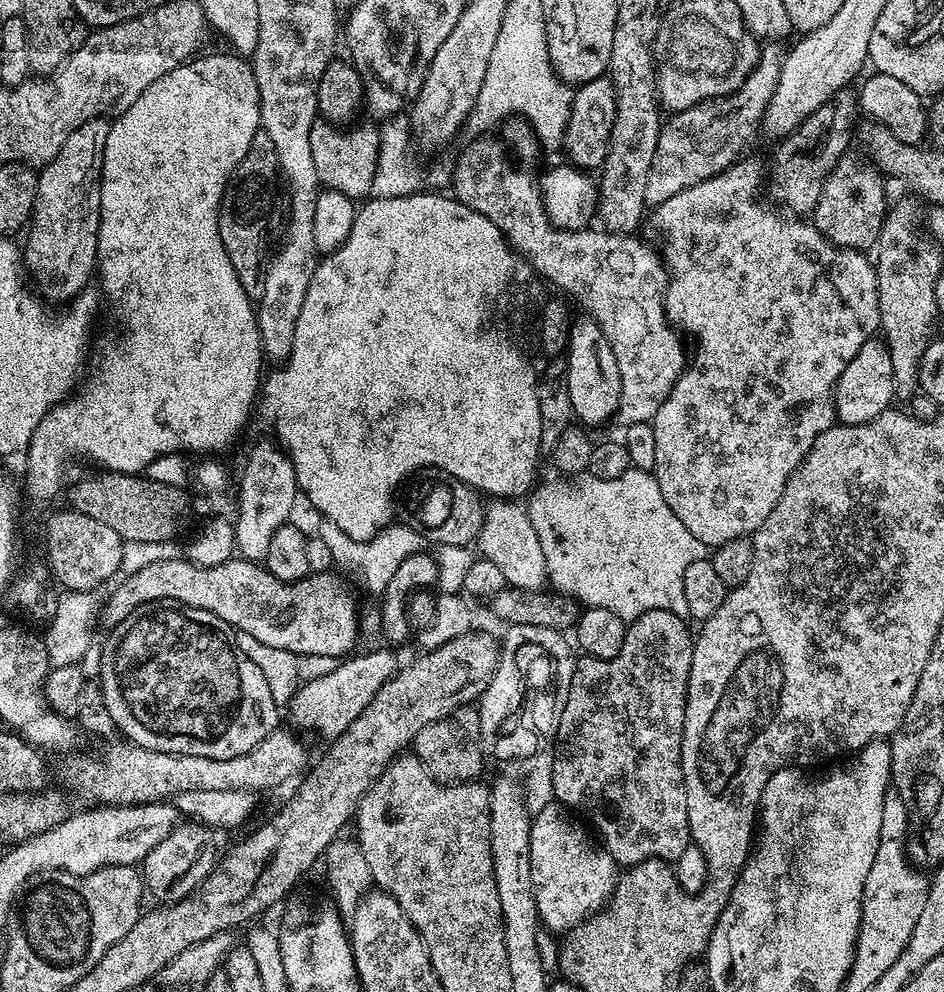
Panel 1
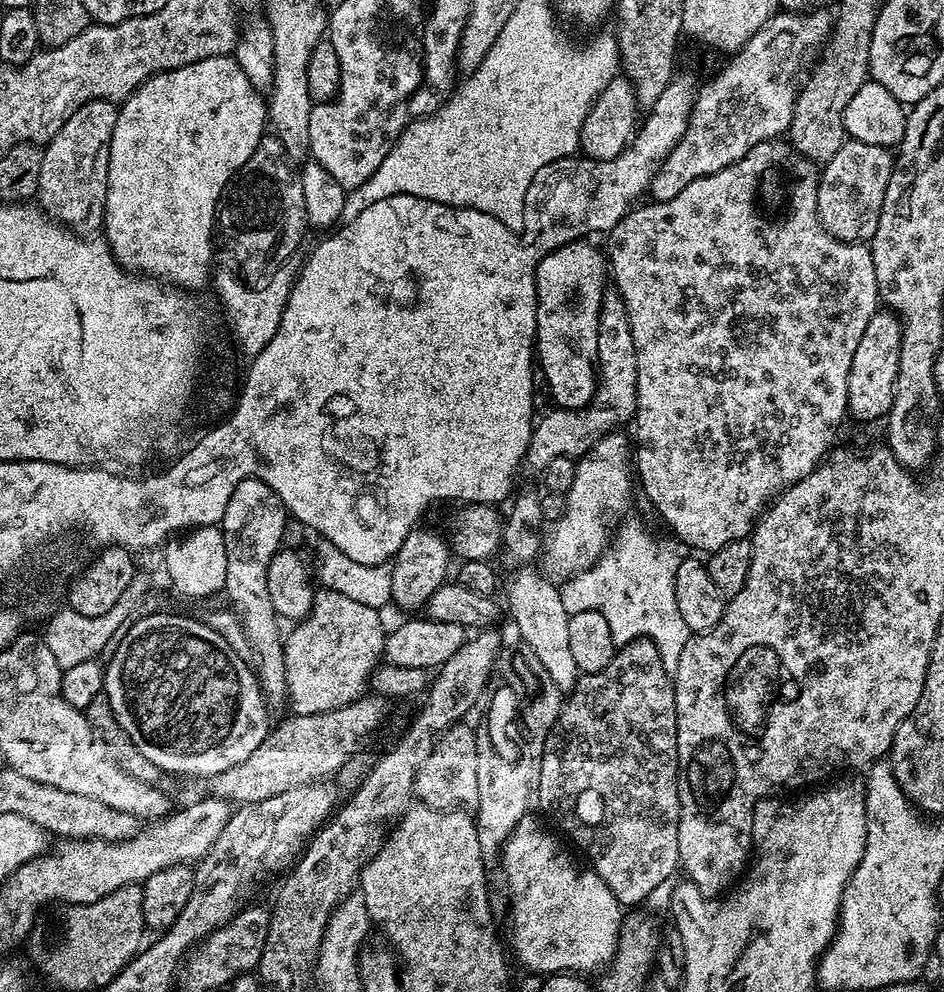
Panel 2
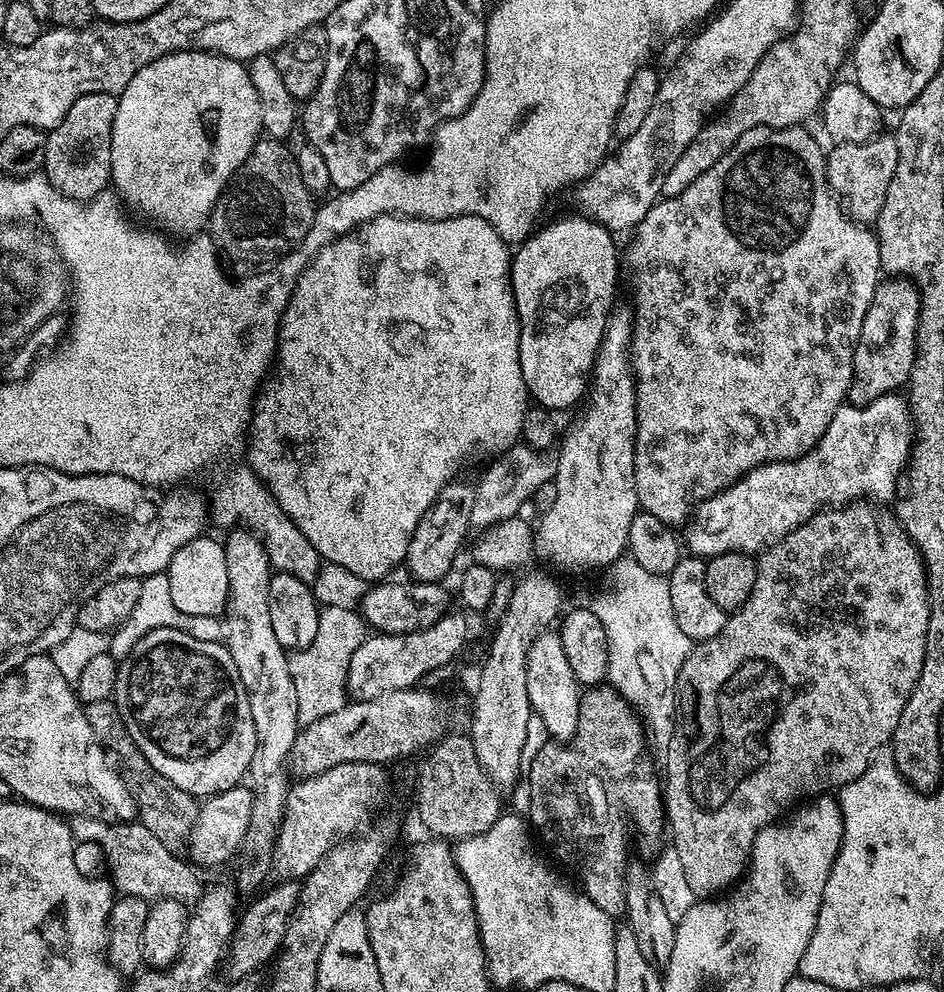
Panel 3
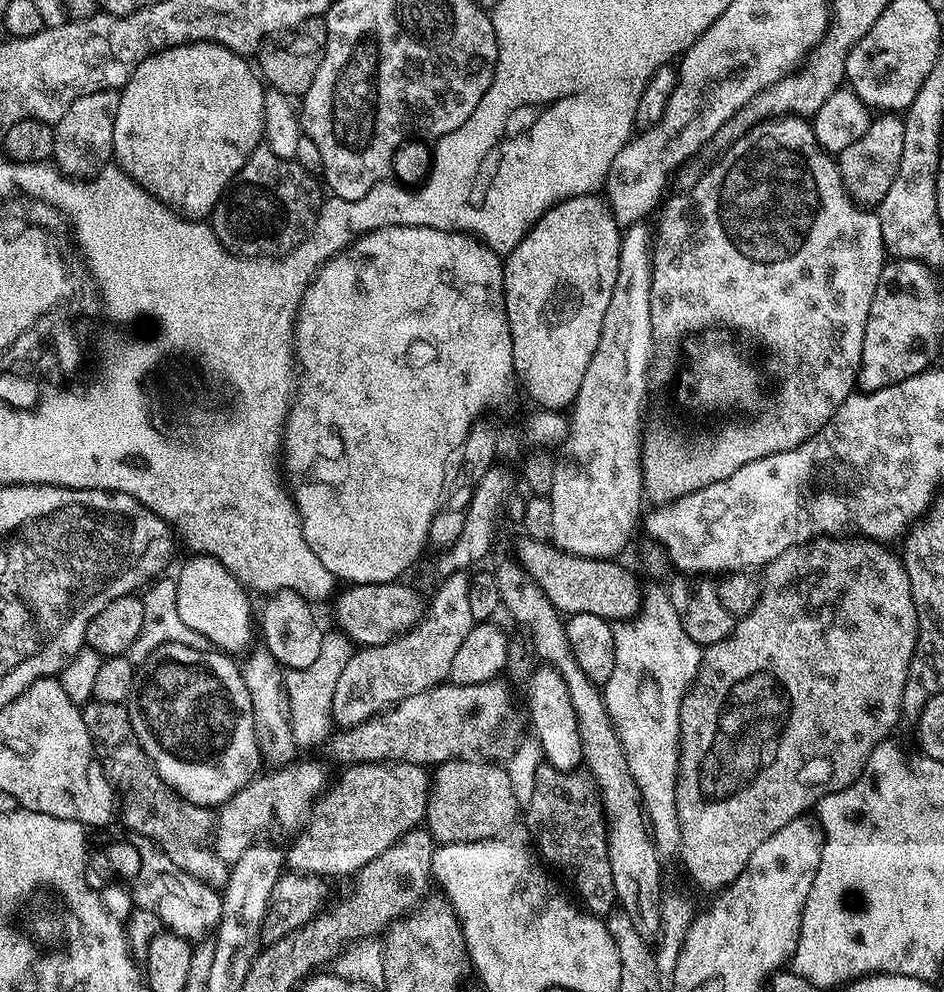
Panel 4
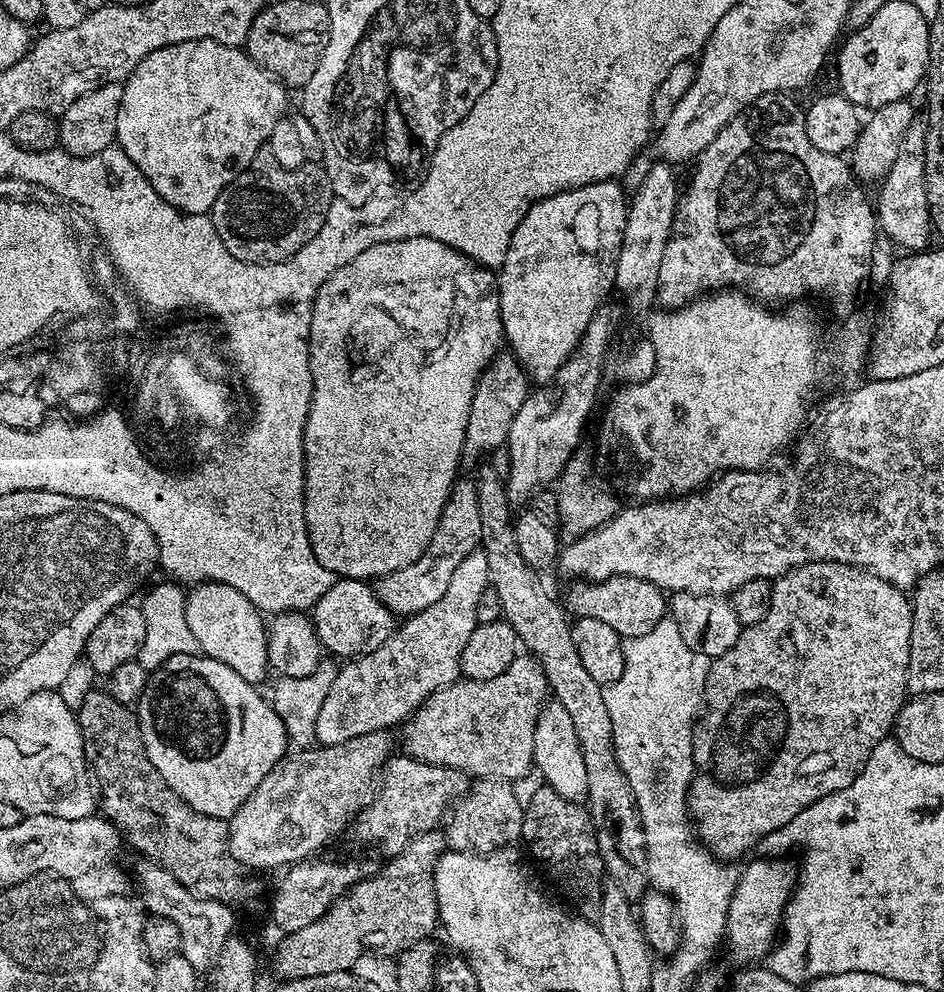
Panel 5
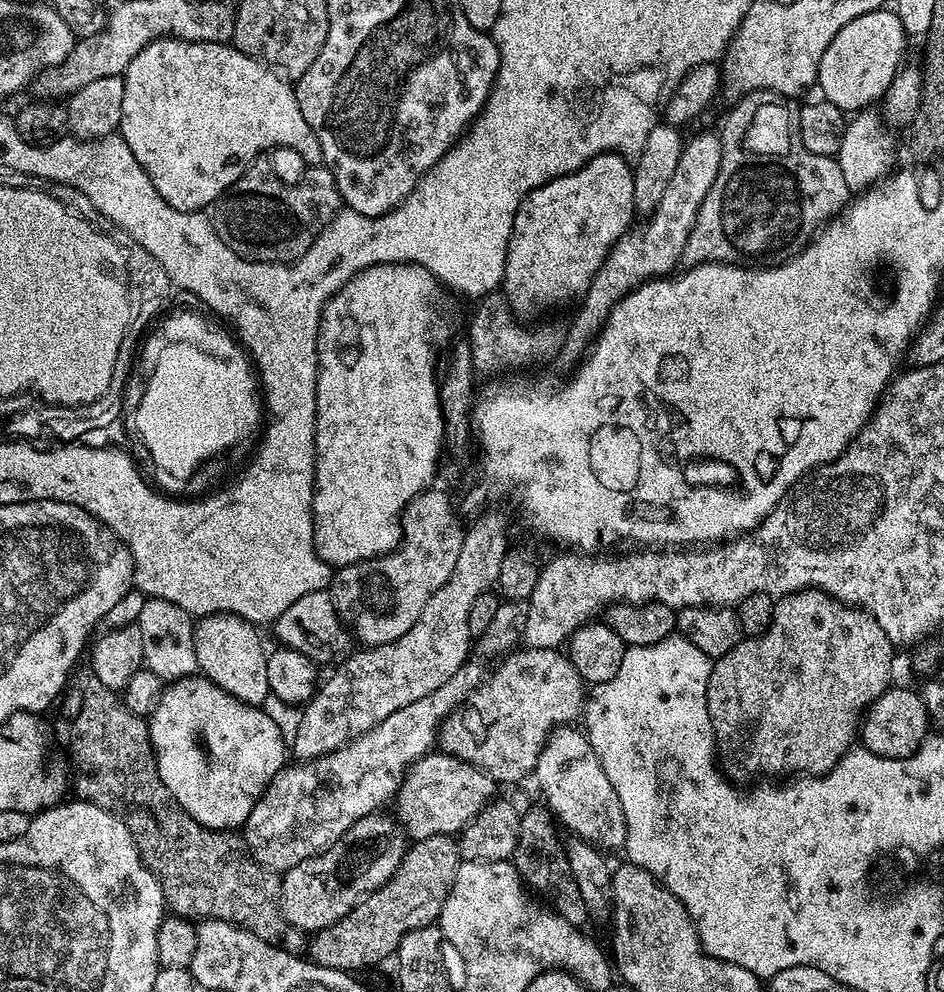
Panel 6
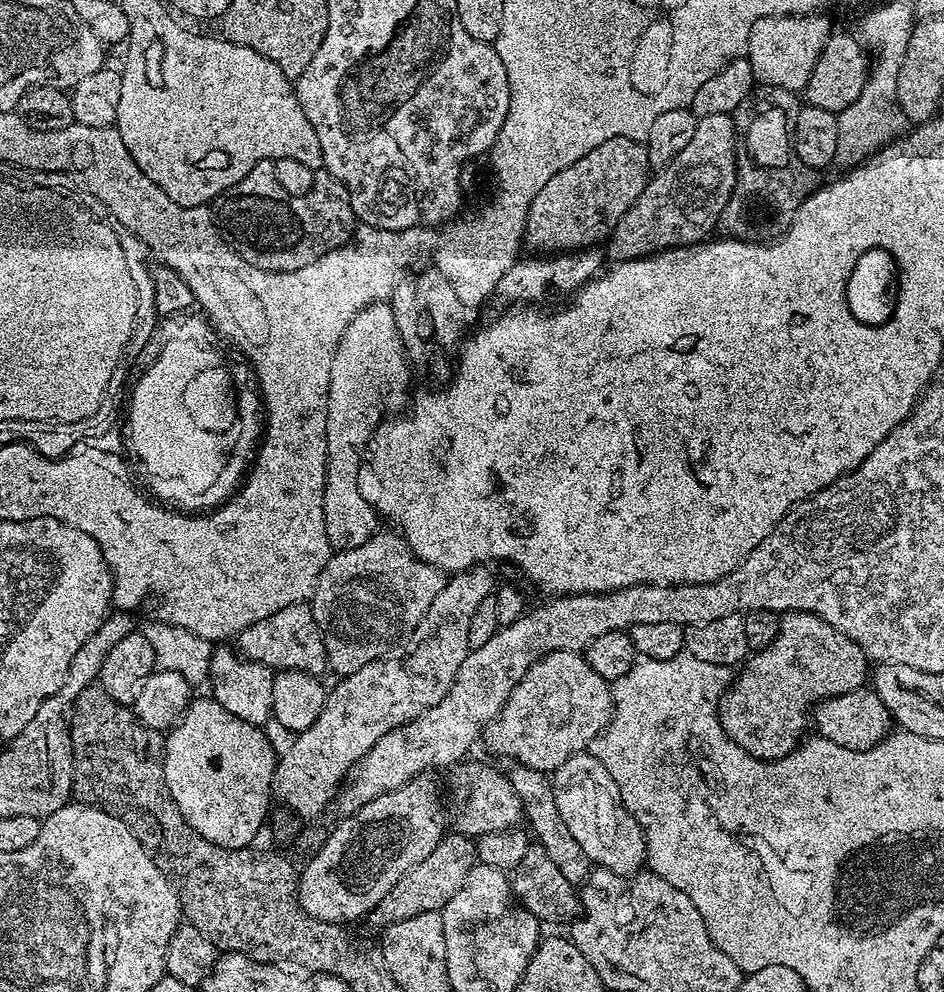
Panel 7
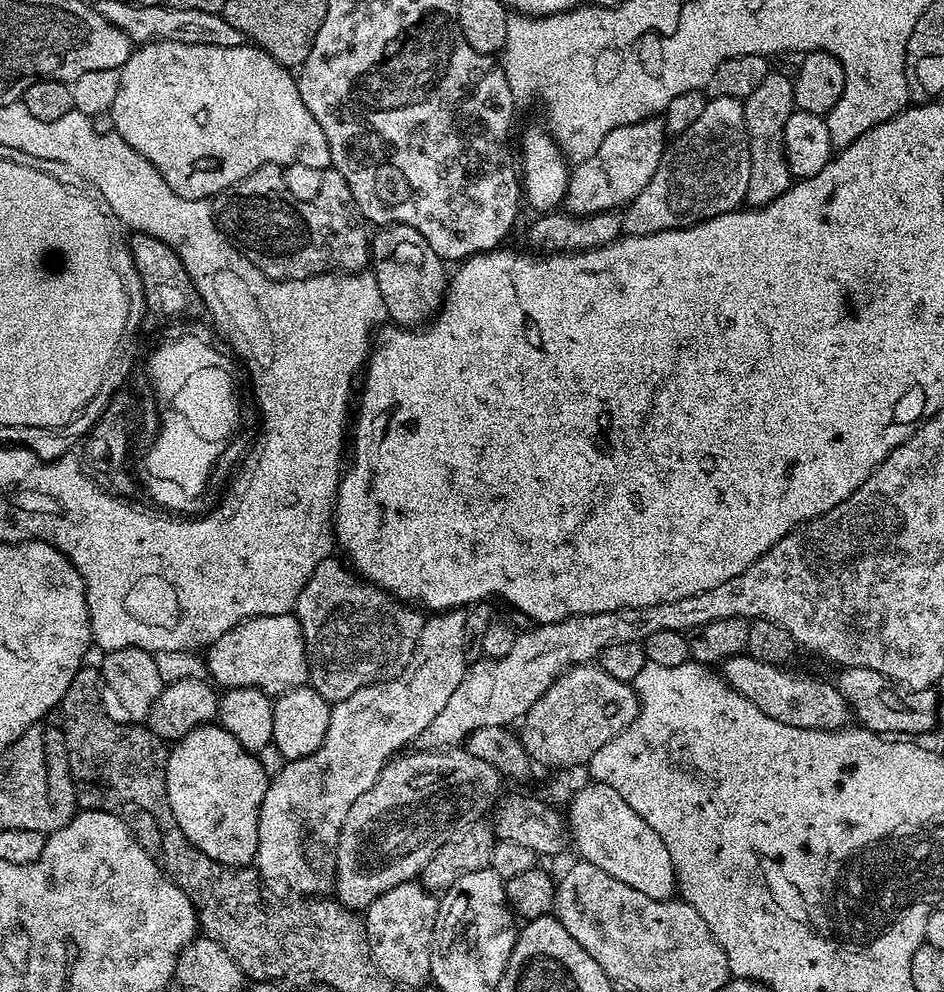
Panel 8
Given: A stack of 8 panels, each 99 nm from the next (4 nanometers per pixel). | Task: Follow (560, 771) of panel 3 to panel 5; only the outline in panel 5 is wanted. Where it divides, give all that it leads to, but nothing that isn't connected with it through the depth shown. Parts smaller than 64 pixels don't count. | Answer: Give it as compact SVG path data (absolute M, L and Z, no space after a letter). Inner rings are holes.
M543 786L524 808L520 840L544 867L545 874L564 891L575 915L595 922L602 906L606 873L588 808L583 803L562 798L558 790Z

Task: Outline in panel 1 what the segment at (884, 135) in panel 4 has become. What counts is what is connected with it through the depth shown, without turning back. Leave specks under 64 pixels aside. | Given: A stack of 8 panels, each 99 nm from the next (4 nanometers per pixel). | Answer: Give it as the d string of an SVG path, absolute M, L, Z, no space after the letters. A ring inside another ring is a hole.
M846 154L830 170L822 186L822 194L818 194L814 223L829 242L840 248L868 250L875 245L878 234L882 230L886 211L886 203L884 204L886 180L867 155L852 155Z

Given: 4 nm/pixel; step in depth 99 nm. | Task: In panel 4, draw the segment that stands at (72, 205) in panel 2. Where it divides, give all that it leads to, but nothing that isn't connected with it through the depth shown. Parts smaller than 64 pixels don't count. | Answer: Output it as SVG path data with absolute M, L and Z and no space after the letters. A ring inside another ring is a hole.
M115 88L98 90L94 94L82 94L78 102L62 114L62 118L57 120L54 125L54 150L52 151L52 160L57 168L70 178L87 178L96 175L101 168L105 167L114 156L114 122L118 114L118 102L120 101L120 92Z

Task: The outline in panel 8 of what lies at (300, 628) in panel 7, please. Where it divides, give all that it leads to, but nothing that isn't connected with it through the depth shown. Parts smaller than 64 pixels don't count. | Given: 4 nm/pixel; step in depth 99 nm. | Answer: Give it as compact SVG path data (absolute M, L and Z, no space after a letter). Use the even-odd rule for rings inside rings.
M287 612L255 616L220 633L220 637L206 649L206 663L208 676L224 690L254 687L268 694L279 694L309 683L308 651L300 621Z

